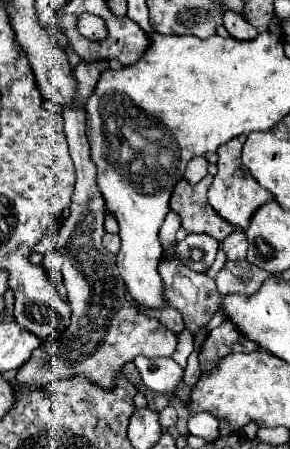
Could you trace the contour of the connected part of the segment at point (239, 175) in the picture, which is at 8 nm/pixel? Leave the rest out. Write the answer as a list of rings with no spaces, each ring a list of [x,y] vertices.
[[[235,137],[235,141],[229,141],[227,145],[223,145],[223,147],[217,151],[217,155],[219,155],[219,159],[217,159],[217,169],[219,169],[219,171],[217,171],[217,175],[215,175],[215,179],[213,179],[211,187],[209,187],[209,193],[207,193],[209,203],[213,205],[213,209],[215,209],[225,221],[229,221],[231,225],[235,225],[235,227],[239,227],[239,229],[247,229],[249,219],[251,219],[251,215],[257,211],[257,207],[273,199],[273,195],[271,195],[267,189],[263,189],[263,187],[251,177],[251,173],[247,173],[247,169],[241,165],[241,149],[243,149],[243,145],[245,145],[245,139],[247,139],[247,137]]]

